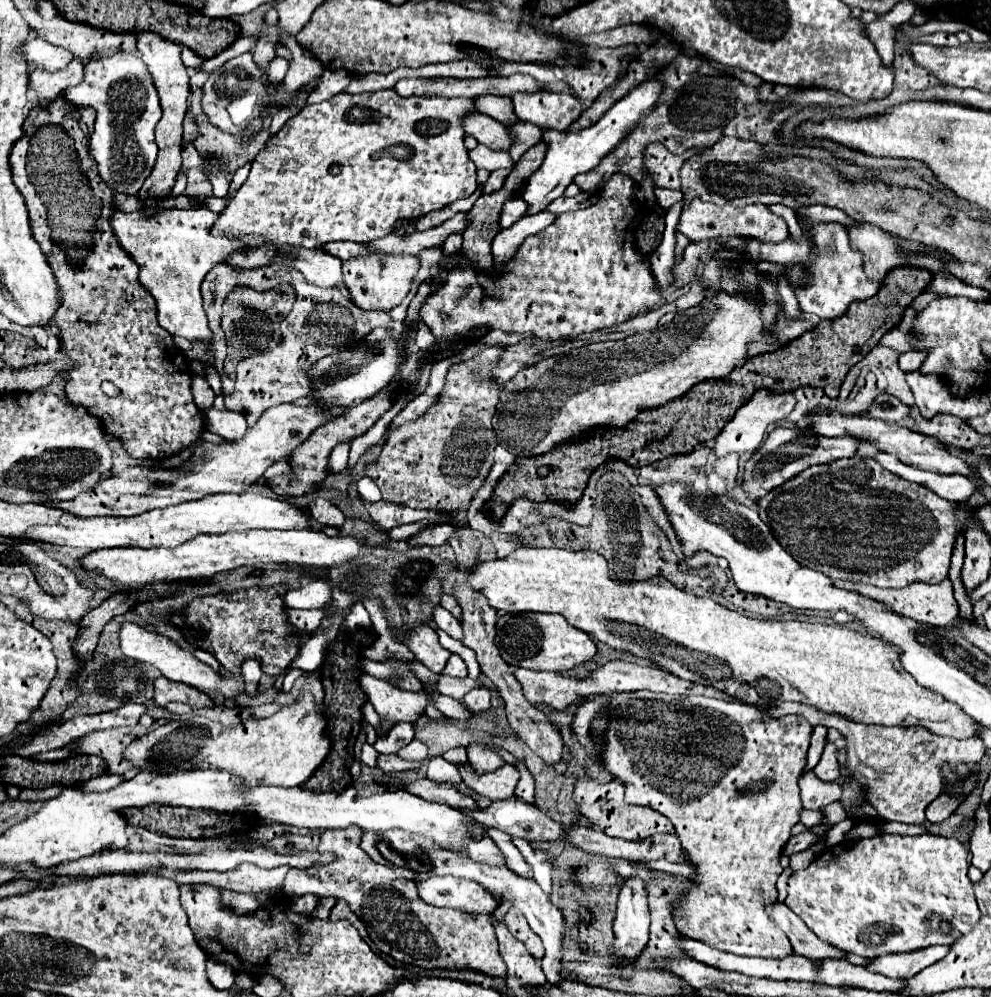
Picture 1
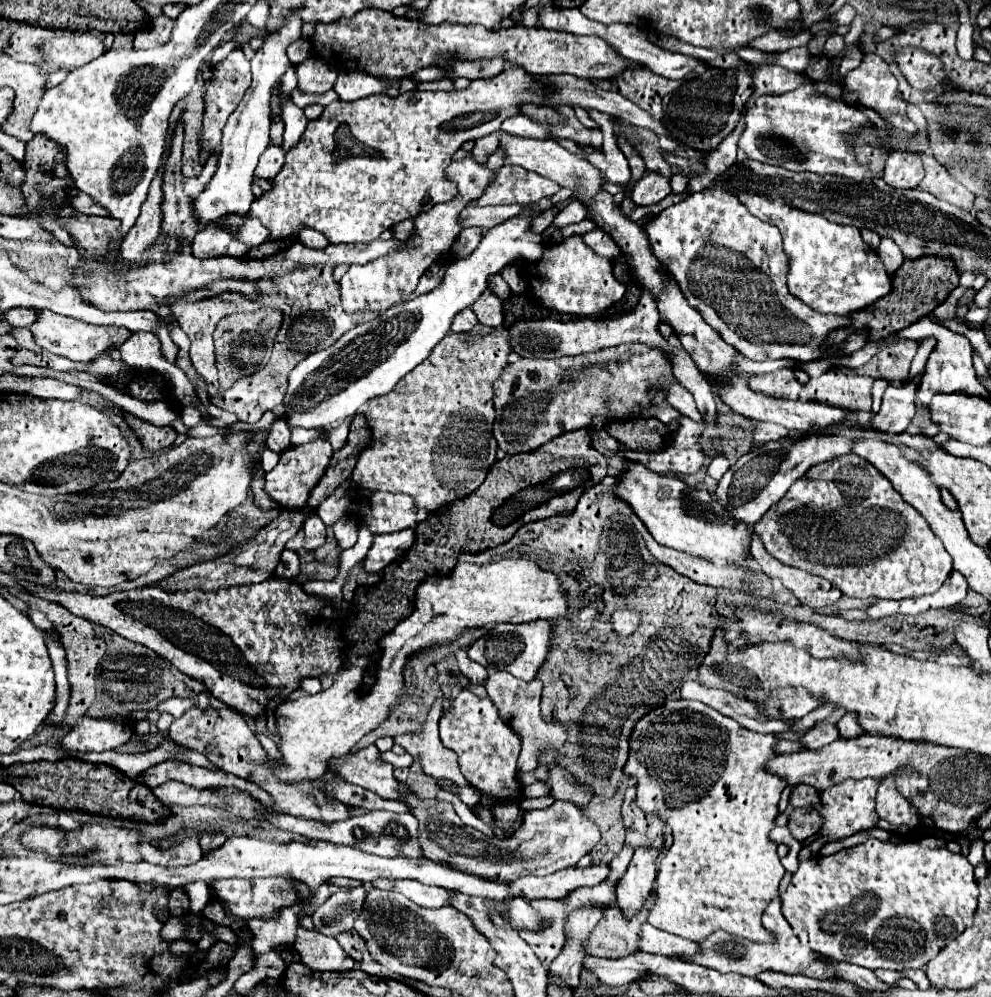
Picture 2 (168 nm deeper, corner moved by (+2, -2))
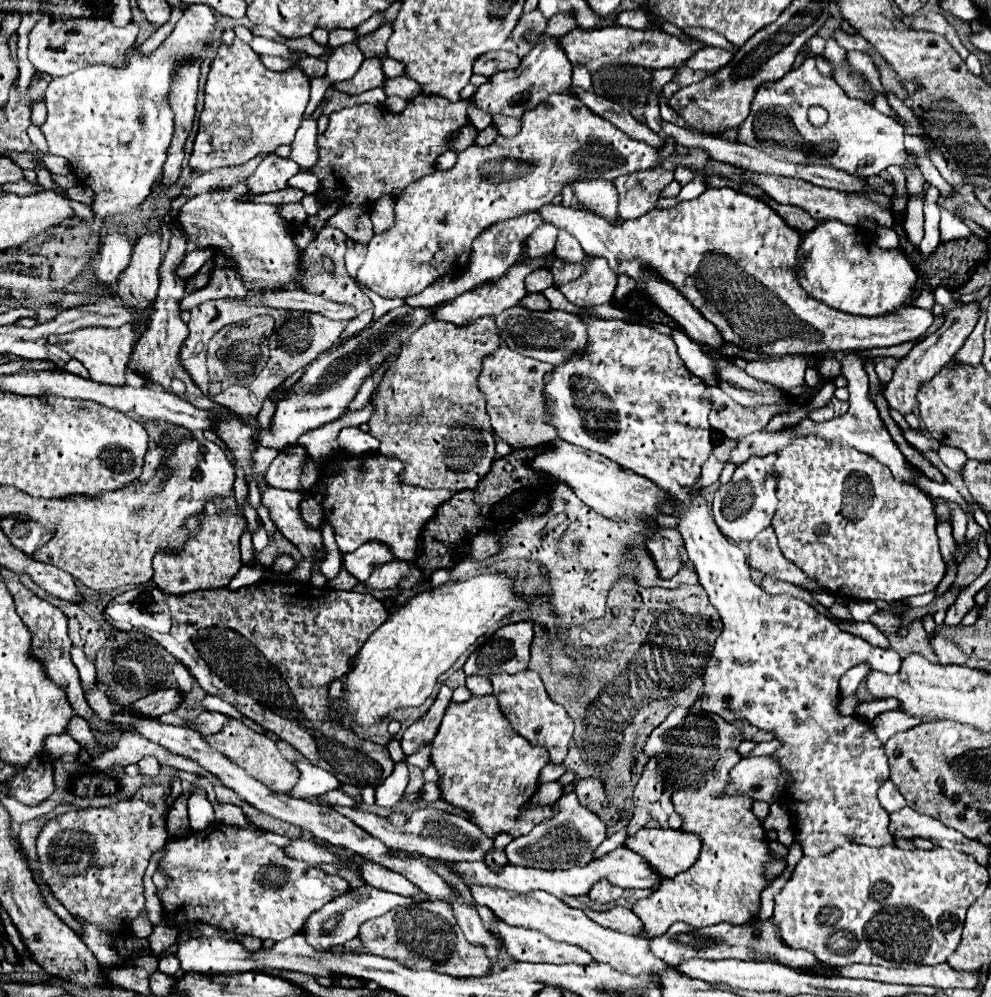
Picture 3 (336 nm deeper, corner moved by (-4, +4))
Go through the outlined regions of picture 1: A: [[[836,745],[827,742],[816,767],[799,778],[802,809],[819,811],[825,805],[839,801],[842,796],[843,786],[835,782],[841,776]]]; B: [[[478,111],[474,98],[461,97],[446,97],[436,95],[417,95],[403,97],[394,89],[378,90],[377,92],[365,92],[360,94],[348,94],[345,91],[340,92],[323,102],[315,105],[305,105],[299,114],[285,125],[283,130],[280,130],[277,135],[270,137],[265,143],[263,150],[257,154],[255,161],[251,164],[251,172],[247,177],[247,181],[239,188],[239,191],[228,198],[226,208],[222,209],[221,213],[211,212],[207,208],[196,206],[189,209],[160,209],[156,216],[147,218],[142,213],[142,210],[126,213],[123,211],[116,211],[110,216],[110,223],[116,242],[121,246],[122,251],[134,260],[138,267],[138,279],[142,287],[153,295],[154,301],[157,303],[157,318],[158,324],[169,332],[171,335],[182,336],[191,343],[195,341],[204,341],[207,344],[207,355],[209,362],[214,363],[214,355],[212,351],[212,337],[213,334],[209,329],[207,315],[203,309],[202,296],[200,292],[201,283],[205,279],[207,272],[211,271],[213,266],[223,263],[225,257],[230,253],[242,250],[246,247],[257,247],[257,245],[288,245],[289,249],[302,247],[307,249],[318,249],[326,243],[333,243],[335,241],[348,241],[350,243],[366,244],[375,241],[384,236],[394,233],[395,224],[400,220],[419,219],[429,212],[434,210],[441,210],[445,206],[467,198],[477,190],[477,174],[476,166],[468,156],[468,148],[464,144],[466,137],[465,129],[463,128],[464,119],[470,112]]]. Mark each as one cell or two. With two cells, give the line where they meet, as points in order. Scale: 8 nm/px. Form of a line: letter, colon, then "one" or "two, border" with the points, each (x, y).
A: two, border (812, 770), (822, 781), (834, 781)
B: two, border (219, 213), (209, 230), (213, 234), (235, 238), (243, 247)

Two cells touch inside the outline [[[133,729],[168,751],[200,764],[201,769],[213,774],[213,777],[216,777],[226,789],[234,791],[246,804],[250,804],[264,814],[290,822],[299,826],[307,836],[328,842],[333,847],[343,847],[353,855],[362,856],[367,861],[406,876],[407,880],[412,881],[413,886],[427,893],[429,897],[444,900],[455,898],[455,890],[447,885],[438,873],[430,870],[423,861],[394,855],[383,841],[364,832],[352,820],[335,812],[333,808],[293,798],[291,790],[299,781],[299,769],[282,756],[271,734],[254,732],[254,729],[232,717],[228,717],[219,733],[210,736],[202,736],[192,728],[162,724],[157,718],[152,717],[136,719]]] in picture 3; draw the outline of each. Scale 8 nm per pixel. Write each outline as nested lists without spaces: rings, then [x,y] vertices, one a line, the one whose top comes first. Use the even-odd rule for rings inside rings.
[[[140,717],[133,723],[133,729],[151,742],[160,744],[168,751],[190,758],[195,763],[200,764],[201,769],[205,769],[207,772],[213,774],[213,777],[216,777],[226,789],[234,791],[246,804],[250,804],[253,808],[264,812],[264,814],[270,814],[270,816],[290,822],[295,826],[299,826],[307,836],[328,842],[332,844],[333,847],[343,847],[345,850],[353,853],[353,855],[362,856],[362,858],[367,859],[367,861],[380,864],[382,867],[388,868],[392,872],[398,872],[401,876],[406,876],[407,880],[412,881],[413,886],[423,891],[423,893],[427,893],[429,897],[444,900],[455,898],[455,890],[452,889],[450,885],[447,885],[447,883],[440,878],[438,873],[430,870],[428,865],[425,865],[423,861],[418,860],[418,858],[394,855],[383,841],[364,832],[364,830],[359,828],[352,820],[349,820],[346,816],[342,816],[341,813],[335,812],[333,808],[311,804],[304,799],[293,798],[291,793],[279,793],[270,790],[265,783],[261,783],[259,780],[255,779],[247,773],[246,770],[241,768],[241,766],[229,760],[222,752],[210,747],[210,744],[205,743],[205,739],[202,738],[202,735],[192,728],[169,726],[167,724],[162,724],[157,718]]]
[[[228,717],[225,726],[219,733],[202,736],[202,738],[205,739],[205,743],[210,744],[210,747],[222,752],[229,760],[241,766],[255,779],[265,783],[270,790],[279,793],[291,793],[292,788],[299,781],[299,769],[282,756],[275,745],[275,738],[271,734],[254,732],[254,729],[236,718]]]

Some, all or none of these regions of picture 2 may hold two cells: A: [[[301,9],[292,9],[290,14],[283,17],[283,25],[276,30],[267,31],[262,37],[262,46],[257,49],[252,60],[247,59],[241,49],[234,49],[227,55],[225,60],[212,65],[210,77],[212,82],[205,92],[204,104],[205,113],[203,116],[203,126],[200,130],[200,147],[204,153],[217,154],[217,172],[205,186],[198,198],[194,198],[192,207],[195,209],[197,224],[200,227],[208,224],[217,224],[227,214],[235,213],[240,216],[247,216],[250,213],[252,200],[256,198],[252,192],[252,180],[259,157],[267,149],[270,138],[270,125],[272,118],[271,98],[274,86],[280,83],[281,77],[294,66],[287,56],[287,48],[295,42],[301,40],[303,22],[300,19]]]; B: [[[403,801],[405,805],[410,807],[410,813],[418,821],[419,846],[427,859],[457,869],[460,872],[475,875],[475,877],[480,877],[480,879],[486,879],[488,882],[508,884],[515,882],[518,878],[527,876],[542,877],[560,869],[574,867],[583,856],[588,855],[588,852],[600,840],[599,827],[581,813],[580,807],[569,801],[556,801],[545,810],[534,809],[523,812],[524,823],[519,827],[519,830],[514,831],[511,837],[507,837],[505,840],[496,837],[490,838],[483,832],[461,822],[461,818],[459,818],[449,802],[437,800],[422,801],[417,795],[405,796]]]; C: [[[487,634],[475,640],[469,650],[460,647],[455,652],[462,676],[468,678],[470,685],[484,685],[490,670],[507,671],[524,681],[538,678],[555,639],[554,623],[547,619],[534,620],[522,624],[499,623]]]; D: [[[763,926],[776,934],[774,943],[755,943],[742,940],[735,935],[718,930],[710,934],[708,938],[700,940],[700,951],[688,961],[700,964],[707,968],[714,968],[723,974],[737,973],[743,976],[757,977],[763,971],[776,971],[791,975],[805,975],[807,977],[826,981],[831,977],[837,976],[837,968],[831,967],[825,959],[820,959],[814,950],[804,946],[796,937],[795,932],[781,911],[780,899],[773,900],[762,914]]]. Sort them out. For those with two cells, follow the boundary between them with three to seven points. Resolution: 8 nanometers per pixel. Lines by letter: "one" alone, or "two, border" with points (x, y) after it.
A: two, border (250, 60), (251, 81), (222, 127), (220, 150), (217, 154)
B: one
C: two, border (467, 650), (466, 653), (470, 657), (489, 670)
D: one

